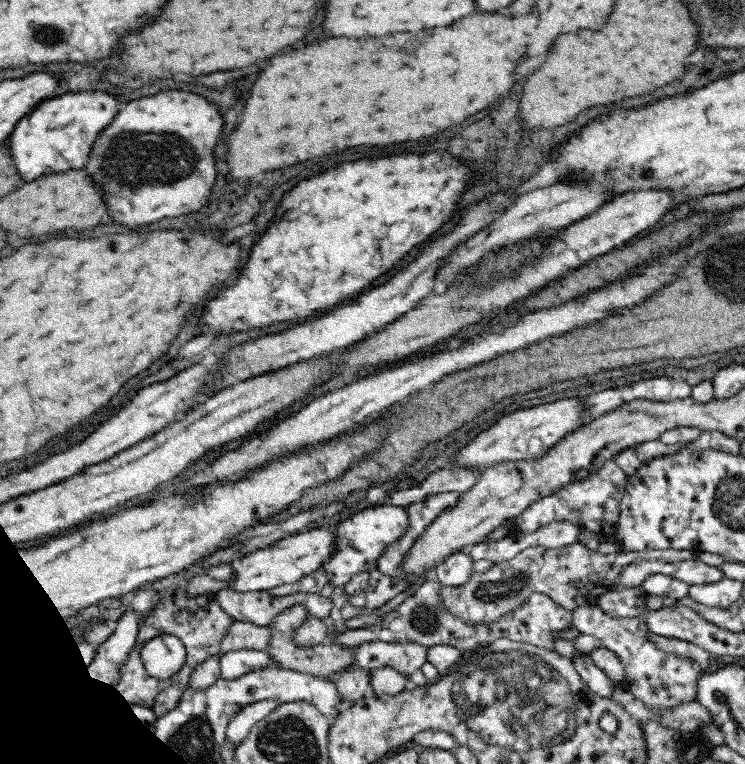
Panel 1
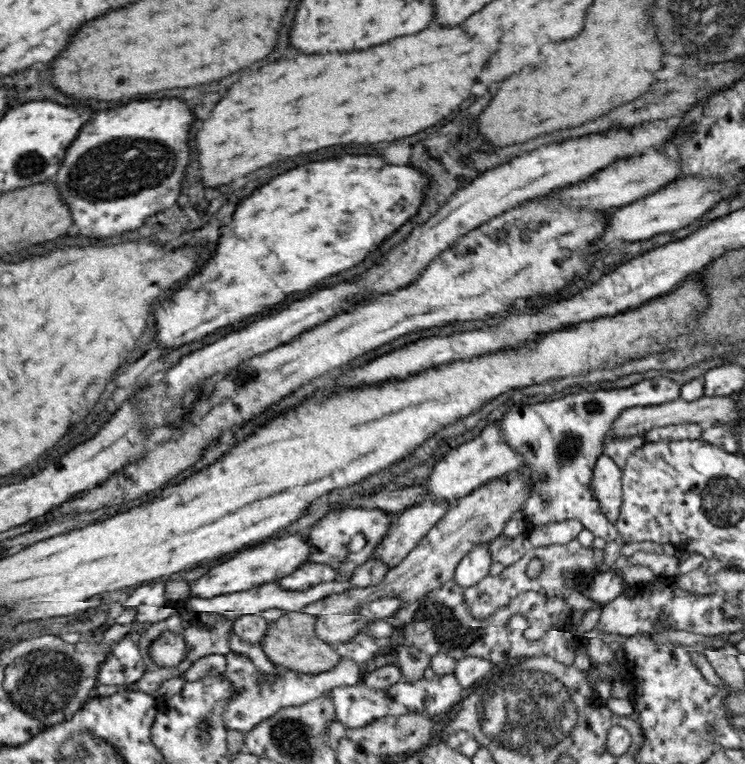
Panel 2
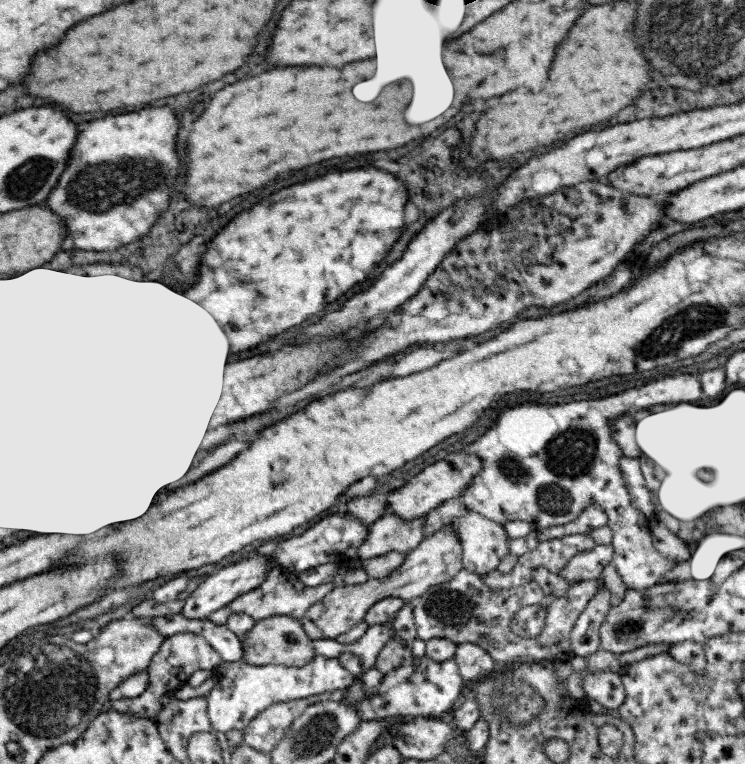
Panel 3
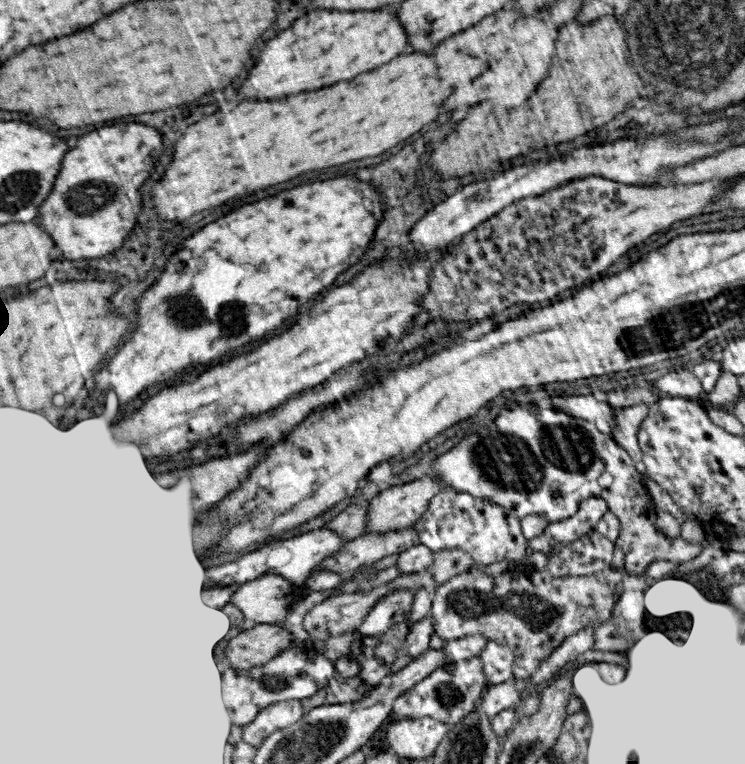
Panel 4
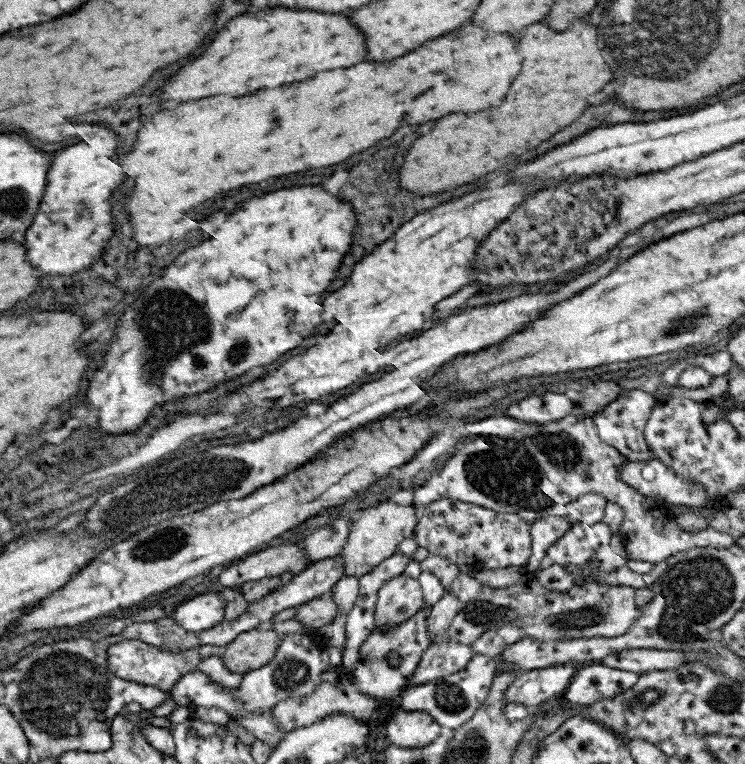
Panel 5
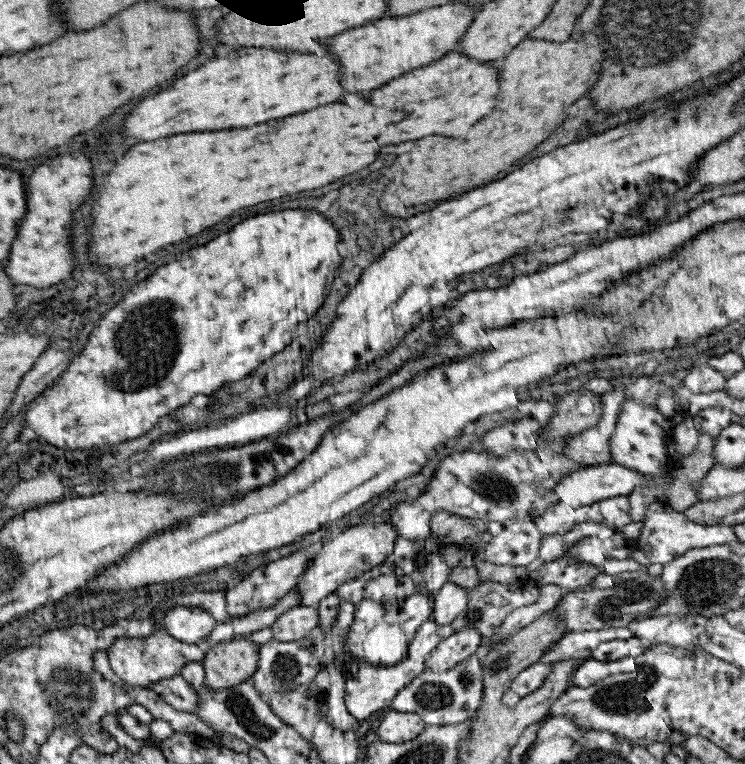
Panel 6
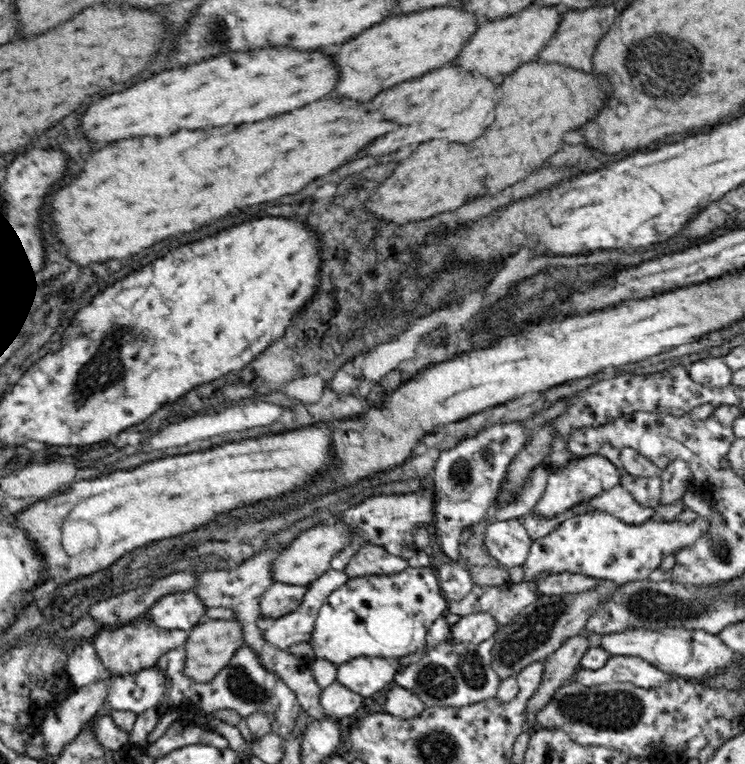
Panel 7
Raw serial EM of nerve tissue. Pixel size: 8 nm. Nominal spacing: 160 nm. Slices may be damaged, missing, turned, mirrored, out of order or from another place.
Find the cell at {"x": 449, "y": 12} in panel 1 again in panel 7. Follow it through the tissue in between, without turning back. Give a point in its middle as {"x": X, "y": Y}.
{"x": 233, "y": 89}

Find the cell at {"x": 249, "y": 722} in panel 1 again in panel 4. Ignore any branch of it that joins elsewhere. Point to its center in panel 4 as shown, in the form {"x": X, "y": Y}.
{"x": 232, "y": 700}

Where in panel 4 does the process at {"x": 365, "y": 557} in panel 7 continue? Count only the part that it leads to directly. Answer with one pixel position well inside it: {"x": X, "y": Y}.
{"x": 394, "y": 608}

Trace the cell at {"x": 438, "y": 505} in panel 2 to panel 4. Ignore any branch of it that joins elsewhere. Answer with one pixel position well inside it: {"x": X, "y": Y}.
{"x": 354, "y": 554}

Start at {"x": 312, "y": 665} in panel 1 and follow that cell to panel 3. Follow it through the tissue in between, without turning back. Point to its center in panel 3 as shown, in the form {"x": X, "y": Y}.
{"x": 278, "y": 639}

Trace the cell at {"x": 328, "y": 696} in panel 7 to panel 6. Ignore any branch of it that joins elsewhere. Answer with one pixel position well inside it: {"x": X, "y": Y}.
{"x": 337, "y": 715}

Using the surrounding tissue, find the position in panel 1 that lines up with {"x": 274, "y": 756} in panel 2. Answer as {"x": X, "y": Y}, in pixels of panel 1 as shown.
{"x": 266, "y": 758}

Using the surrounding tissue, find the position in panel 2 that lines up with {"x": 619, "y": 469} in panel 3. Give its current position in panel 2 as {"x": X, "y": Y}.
{"x": 608, "y": 469}

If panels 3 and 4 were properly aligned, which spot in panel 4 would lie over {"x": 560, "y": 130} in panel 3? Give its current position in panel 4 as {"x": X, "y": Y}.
{"x": 563, "y": 130}

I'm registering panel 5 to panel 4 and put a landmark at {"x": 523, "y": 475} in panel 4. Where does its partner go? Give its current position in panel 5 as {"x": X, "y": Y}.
{"x": 531, "y": 490}

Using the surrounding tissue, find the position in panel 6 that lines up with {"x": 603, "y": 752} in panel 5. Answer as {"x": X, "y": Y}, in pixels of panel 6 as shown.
{"x": 602, "y": 741}

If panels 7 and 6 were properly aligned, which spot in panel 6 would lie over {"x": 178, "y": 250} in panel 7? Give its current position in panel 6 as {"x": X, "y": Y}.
{"x": 179, "y": 260}

